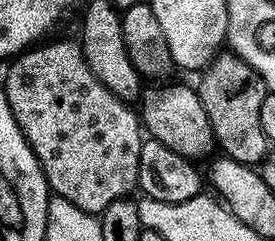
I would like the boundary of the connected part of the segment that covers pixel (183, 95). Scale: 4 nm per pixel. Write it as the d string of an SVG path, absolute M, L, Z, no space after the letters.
M173 84L165 89L146 87L140 97L140 104L139 119L144 131L152 139L163 142L181 156L190 158L205 156L209 151L214 151L213 127L196 87L188 88L185 84Z

